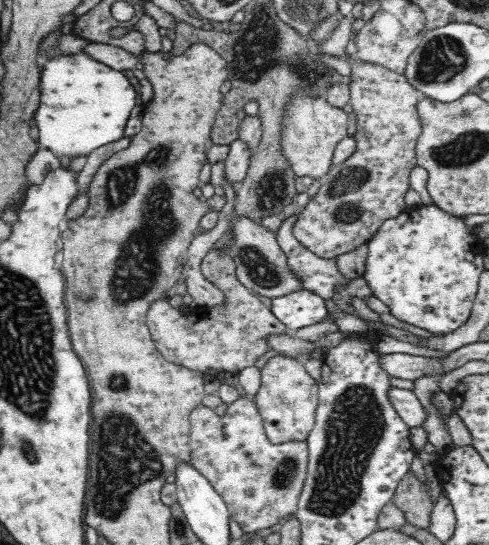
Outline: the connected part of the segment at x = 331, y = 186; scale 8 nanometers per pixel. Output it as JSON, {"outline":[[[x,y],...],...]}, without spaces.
{"outline":[[[355,61],[351,64],[353,82],[350,87],[353,113],[361,115],[367,129],[379,127],[379,133],[367,137],[379,137],[379,143],[385,139],[385,121],[373,121],[373,117],[387,117],[391,127],[397,129],[395,141],[397,147],[391,147],[391,159],[359,159],[355,153],[344,163],[333,164],[331,171],[321,181],[322,184],[306,207],[299,213],[299,219],[293,227],[297,239],[313,253],[324,258],[336,258],[349,253],[373,239],[379,227],[387,221],[399,217],[405,209],[407,191],[410,190],[410,173],[418,165],[416,148],[421,137],[422,125],[418,116],[417,104],[424,96],[405,75],[398,75],[381,65]]]}

